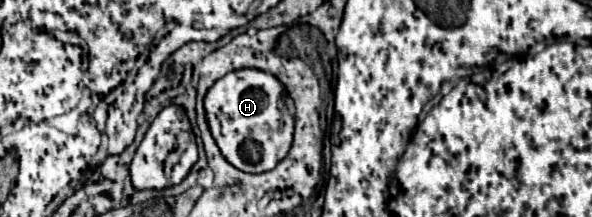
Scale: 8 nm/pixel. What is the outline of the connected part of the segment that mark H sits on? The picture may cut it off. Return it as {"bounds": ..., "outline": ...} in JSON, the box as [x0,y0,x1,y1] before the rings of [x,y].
{"bounds":[204,69,294,171],"outline":[[[238,69],[218,79],[204,97],[210,131],[224,157],[240,171],[272,171],[290,151],[294,117],[282,105],[284,85],[272,73],[260,69]]]}

